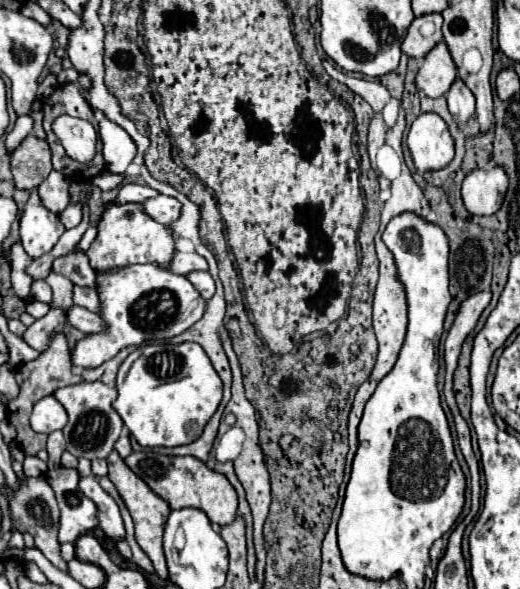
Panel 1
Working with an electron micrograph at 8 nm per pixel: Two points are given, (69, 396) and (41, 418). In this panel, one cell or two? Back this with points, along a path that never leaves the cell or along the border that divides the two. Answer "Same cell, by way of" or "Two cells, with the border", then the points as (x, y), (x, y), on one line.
Two cells, with the border (54, 395), (65, 407), (68, 414), (67, 425), (62, 430)

